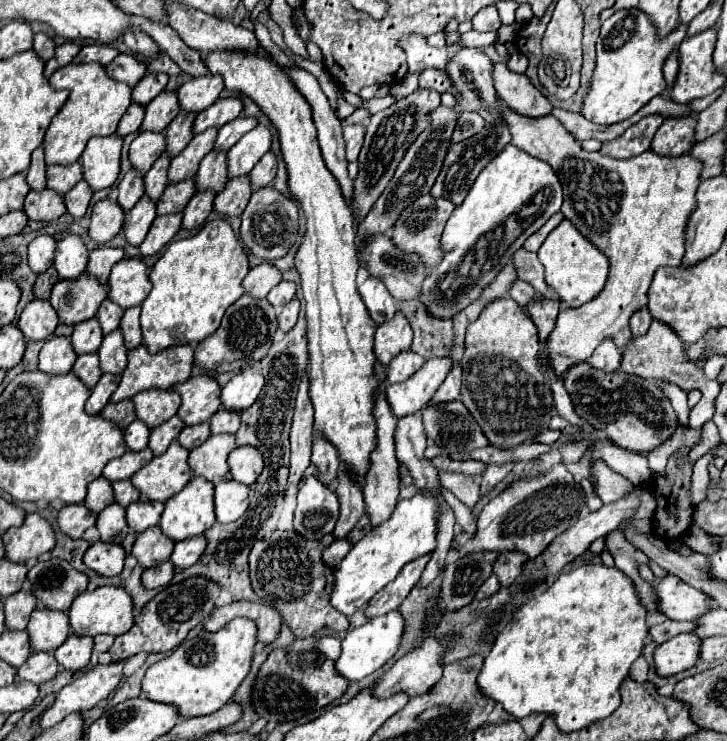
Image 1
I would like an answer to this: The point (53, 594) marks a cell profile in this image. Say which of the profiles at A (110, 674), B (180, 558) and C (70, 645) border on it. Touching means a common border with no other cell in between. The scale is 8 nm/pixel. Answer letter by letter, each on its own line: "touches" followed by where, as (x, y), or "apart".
A: apart
B: apart
C: apart

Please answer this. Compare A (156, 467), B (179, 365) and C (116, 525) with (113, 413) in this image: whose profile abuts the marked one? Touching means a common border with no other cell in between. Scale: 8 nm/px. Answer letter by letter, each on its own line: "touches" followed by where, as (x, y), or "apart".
A: apart
B: touches (120, 400)
C: apart

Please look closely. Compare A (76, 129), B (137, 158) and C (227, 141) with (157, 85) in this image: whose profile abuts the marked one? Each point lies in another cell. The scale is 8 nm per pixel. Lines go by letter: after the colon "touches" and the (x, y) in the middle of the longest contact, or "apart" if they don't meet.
A: touches (130, 95)
B: apart
C: apart

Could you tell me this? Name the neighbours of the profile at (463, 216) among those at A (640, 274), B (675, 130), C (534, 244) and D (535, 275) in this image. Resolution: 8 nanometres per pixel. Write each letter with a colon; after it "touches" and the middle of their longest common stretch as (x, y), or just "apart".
A: touches (550, 167)
B: apart
C: touches (540, 228)
D: touches (515, 252)

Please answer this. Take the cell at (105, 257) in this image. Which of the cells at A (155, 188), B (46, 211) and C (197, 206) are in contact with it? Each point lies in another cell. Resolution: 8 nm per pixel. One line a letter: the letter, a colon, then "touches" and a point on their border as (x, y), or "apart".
A: apart
B: apart
C: apart

